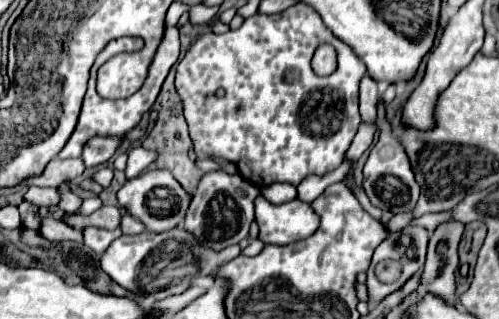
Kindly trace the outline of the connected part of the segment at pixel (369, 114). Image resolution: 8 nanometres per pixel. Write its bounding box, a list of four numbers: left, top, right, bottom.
[359,76,379,122]

